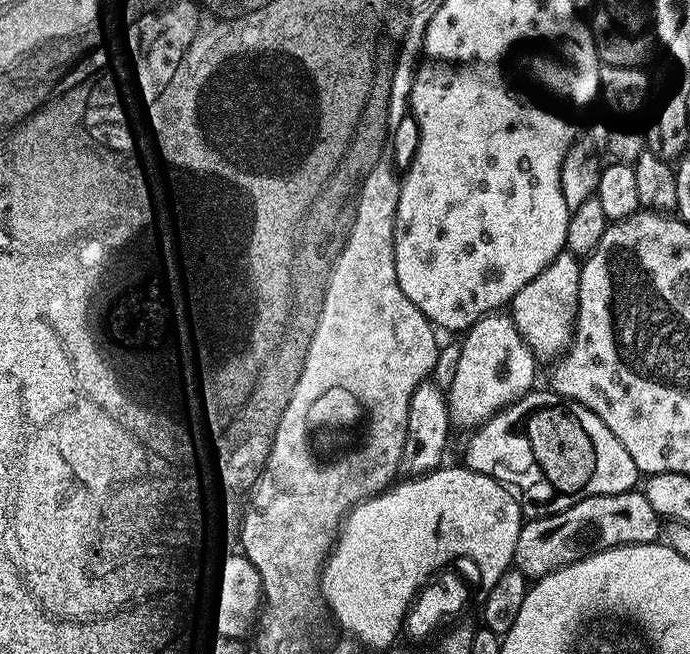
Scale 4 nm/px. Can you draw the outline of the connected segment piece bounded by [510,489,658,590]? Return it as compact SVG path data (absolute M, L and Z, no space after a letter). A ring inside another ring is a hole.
M628 489L616 494L594 494L593 497L581 498L578 502L570 503L568 507L559 511L547 511L538 517L530 517L524 523L522 534L518 534L518 542L512 551L510 571L518 578L522 578L522 582L529 590L539 590L558 578L577 572L597 554L639 544L657 543L658 519L656 520L655 514L657 515L647 496Z

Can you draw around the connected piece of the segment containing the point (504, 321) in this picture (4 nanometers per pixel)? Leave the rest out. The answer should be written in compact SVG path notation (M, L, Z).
M504 314L486 315L468 328L465 336L461 341L454 382L446 392L446 399L451 425L455 429L476 430L530 392L538 373L514 331L511 317Z

